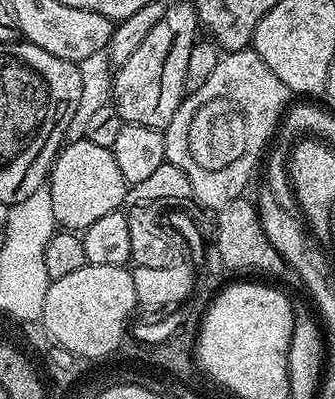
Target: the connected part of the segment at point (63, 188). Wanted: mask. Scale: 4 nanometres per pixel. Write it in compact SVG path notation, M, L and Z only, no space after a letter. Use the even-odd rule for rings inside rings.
M86 140L67 142L55 155L49 175L49 187L56 223L62 229L72 232L87 230L89 224L101 220L101 216L109 216L109 212L120 209L129 189L111 151L100 148L97 144L89 144Z

